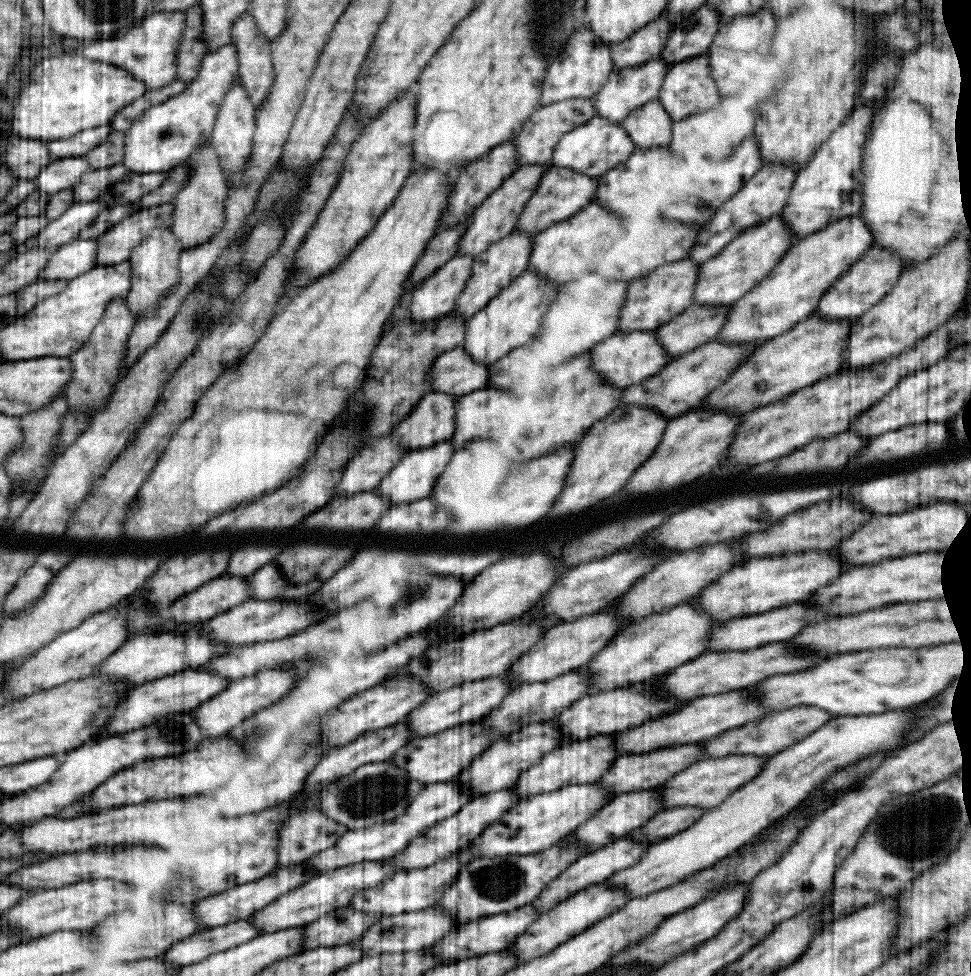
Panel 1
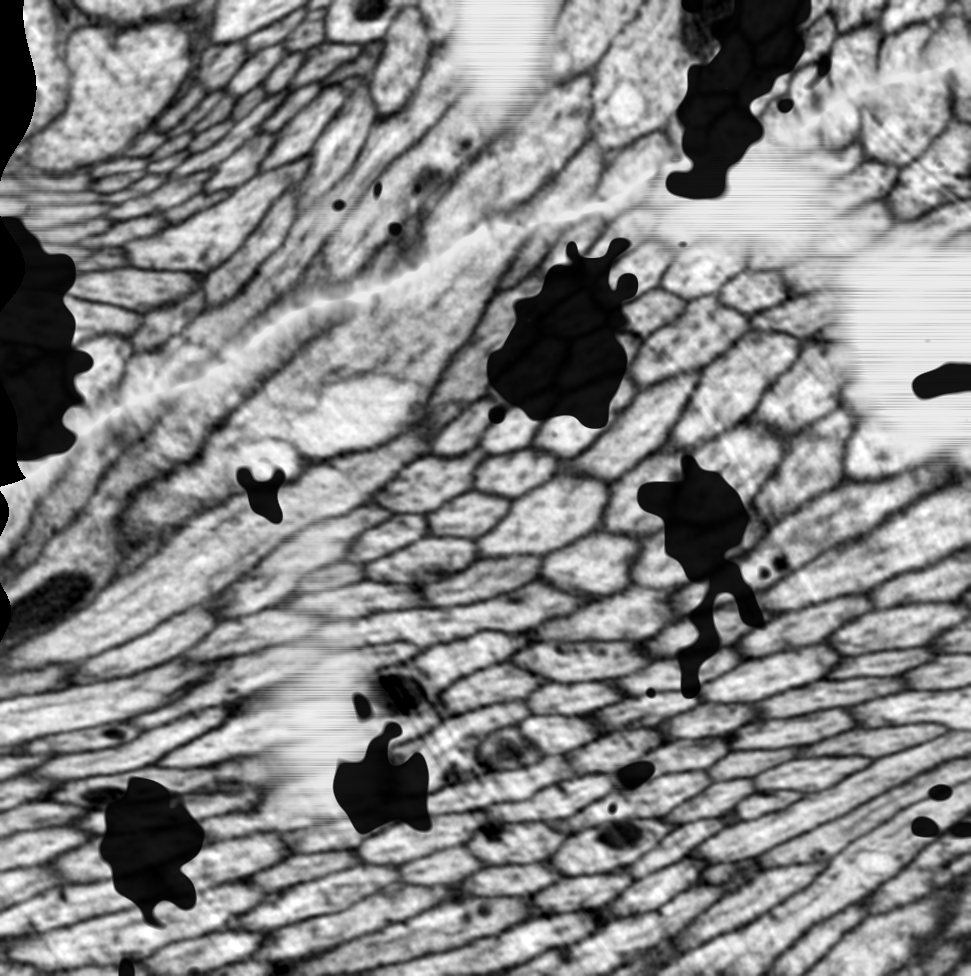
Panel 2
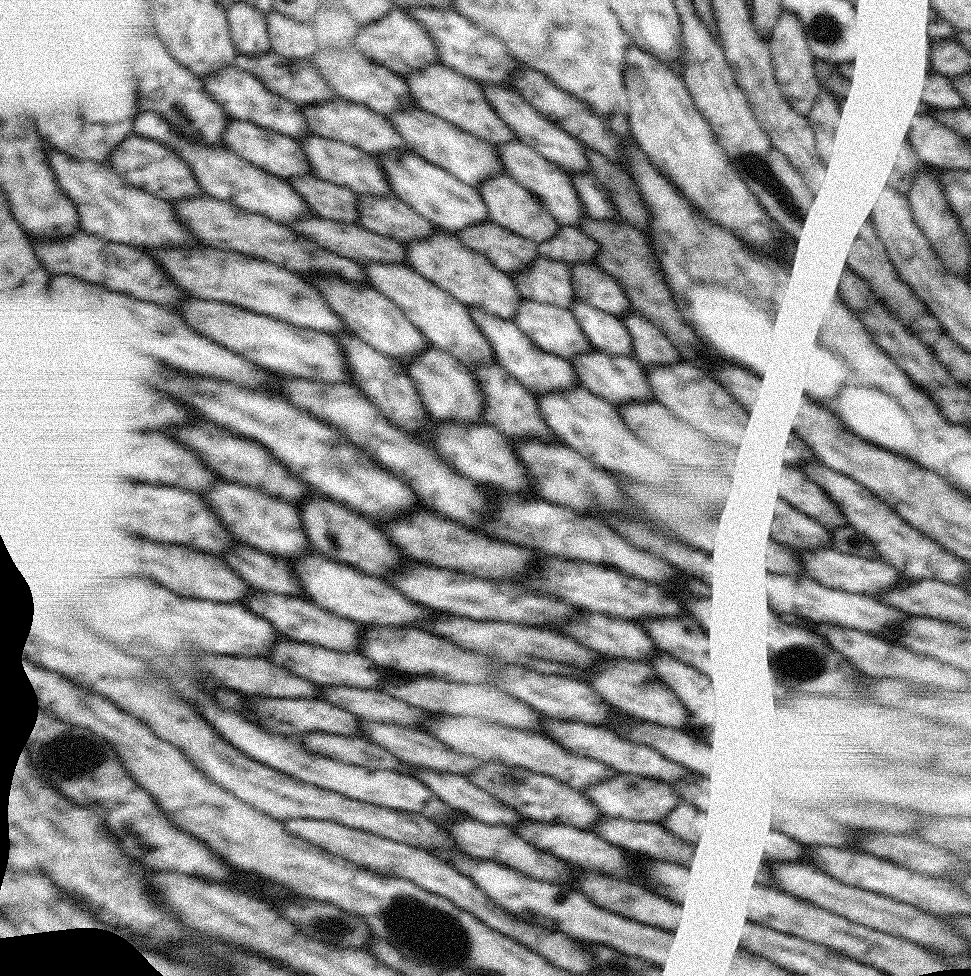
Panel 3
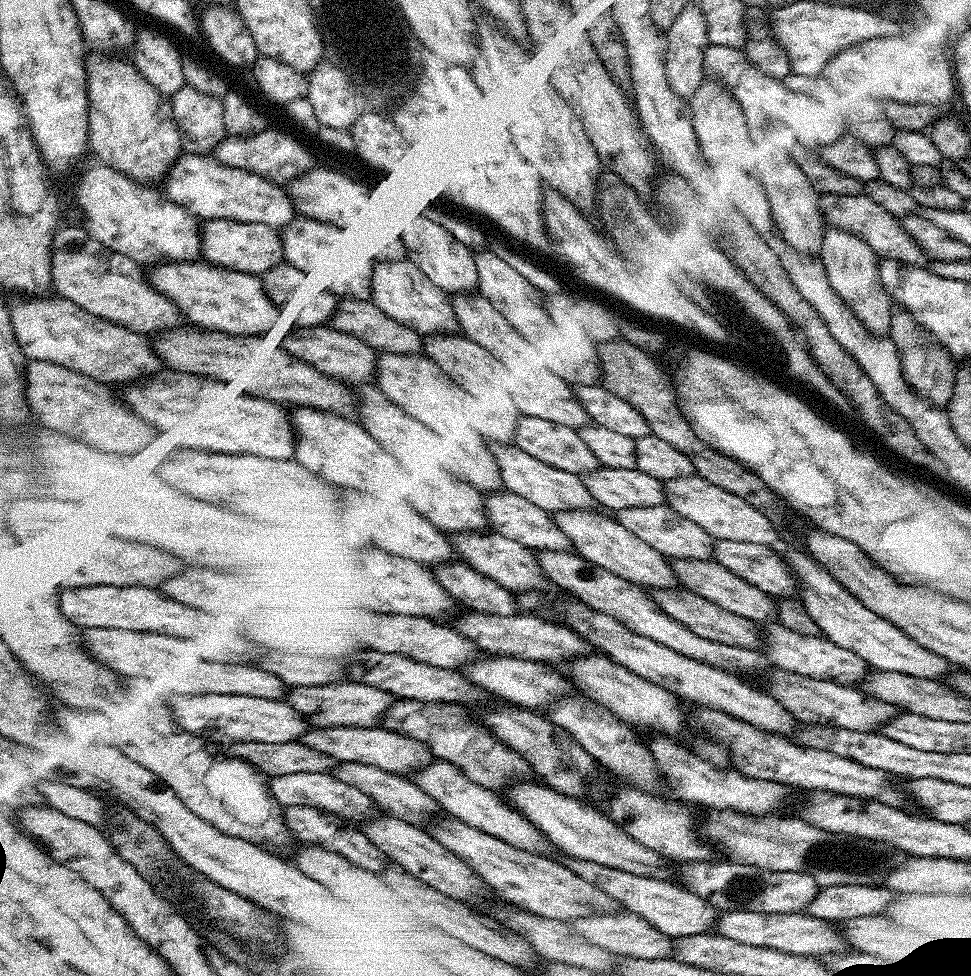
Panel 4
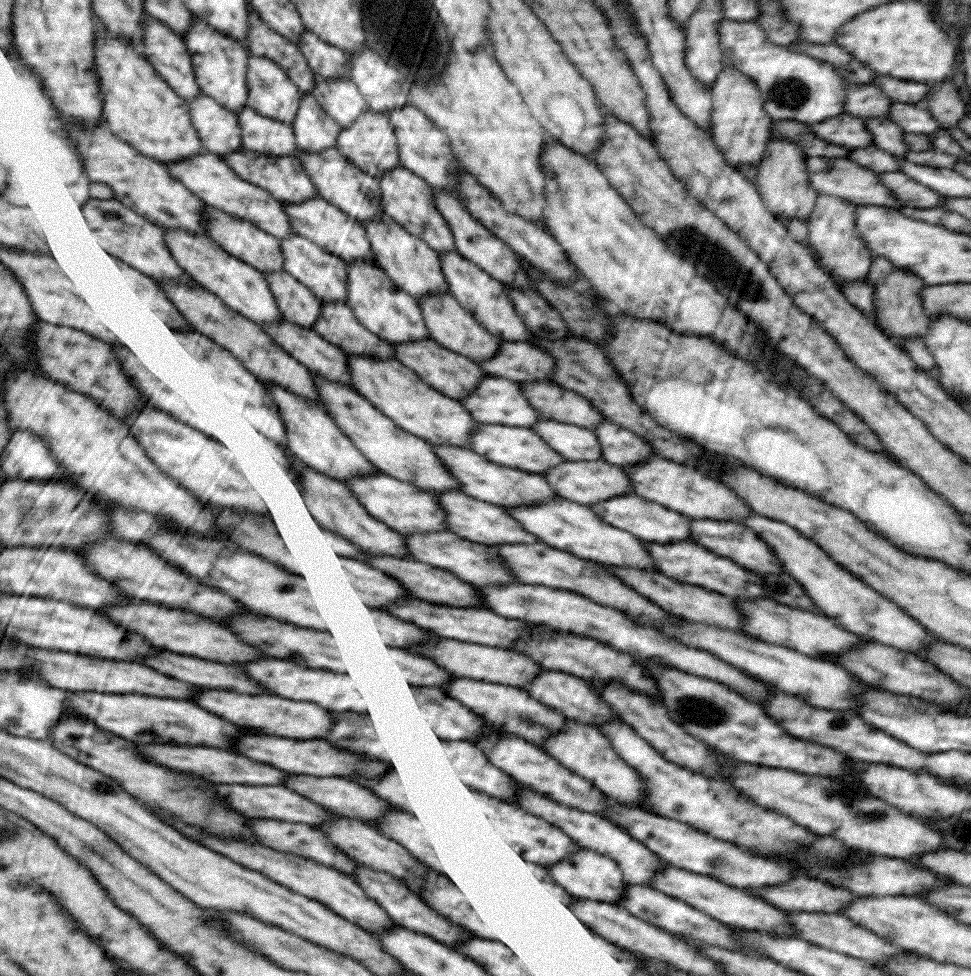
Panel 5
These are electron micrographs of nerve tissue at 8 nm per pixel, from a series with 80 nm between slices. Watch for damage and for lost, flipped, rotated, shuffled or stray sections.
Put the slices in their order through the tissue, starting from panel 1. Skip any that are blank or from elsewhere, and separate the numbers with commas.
1, 2, 3, 5, 4

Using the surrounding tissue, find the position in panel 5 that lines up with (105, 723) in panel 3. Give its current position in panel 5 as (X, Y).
(13, 798)

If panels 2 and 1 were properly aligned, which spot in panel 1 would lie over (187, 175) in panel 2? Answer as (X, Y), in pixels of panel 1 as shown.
(8, 260)

